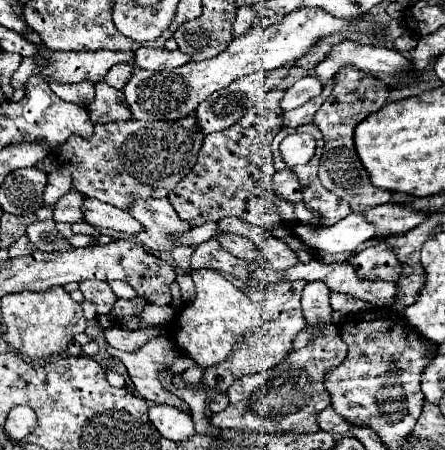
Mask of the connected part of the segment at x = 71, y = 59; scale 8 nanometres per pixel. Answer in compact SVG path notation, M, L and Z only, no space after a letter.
M40 52L48 60L48 68L38 72L46 80L56 82L82 82L92 80L100 82L104 74L120 62L134 60L134 52Z

